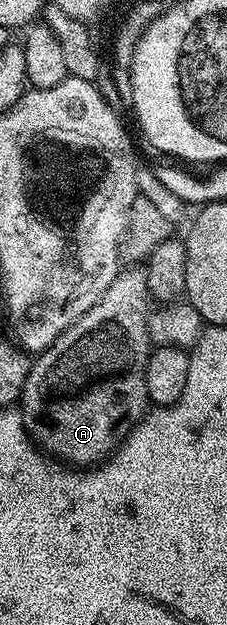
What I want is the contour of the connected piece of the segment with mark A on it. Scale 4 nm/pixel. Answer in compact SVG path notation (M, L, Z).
M141 265L119 269L102 299L80 319L84 329L107 330L110 334L77 334L77 329L71 328L33 359L22 389L20 413L26 434L39 450L70 468L93 468L105 463L146 417L151 405L146 365L152 353L146 305L151 302L145 269Z

